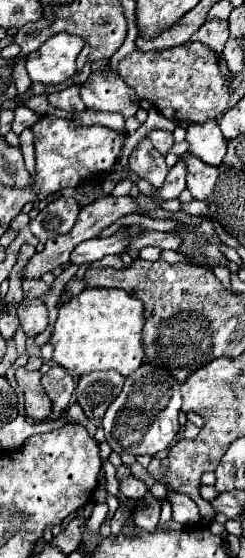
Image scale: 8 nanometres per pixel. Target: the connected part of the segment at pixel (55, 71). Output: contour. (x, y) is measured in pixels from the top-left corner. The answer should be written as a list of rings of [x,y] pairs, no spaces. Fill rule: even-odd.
[[[57,33],[43,47],[27,55],[25,67],[33,83],[59,85],[75,75],[75,59],[83,49],[83,41],[69,33]]]

